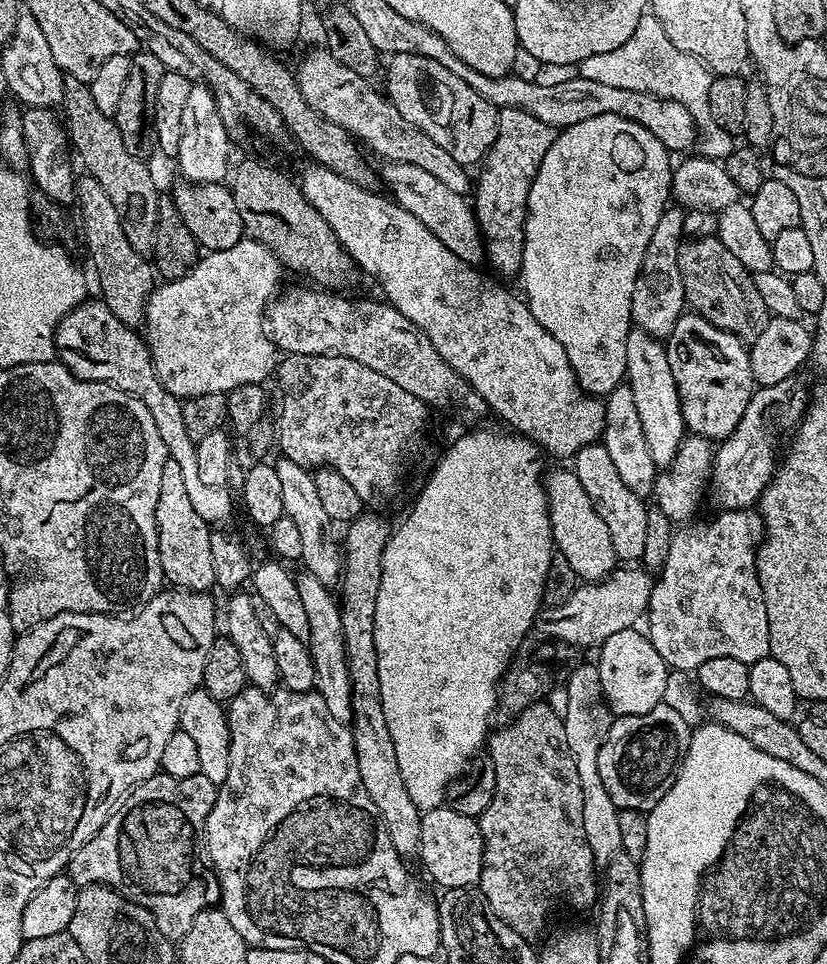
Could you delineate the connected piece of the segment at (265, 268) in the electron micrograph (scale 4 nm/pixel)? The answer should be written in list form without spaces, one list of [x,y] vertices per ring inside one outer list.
[[[243,238],[237,242],[236,246],[232,246],[228,250],[218,250],[217,252],[205,251],[203,255],[197,259],[194,266],[189,267],[188,271],[179,278],[169,279],[168,284],[156,286],[148,295],[148,303],[144,307],[144,323],[142,325],[143,335],[146,337],[146,343],[150,354],[152,355],[152,365],[158,374],[158,378],[162,382],[162,386],[166,386],[166,390],[170,390],[170,394],[181,398],[200,396],[202,394],[214,394],[215,392],[225,393],[234,390],[238,386],[246,386],[247,383],[256,383],[263,385],[267,376],[273,375],[274,369],[278,364],[278,349],[273,344],[272,339],[268,336],[266,327],[266,309],[272,303],[274,297],[281,291],[280,272],[282,273],[282,265],[276,259],[276,255],[267,248],[259,240],[251,238]]]

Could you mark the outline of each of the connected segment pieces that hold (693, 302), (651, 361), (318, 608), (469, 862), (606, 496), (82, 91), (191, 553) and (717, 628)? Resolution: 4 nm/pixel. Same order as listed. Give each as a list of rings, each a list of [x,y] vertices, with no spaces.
[[[716,235],[697,240],[685,239],[678,250],[678,270],[682,274],[682,286],[687,307],[693,313],[708,319],[714,326],[739,336],[745,342],[756,340],[758,334],[766,330],[770,315],[765,303],[762,302],[761,295],[755,289],[753,277],[742,266],[742,262],[738,262],[738,258],[734,258],[734,254],[730,254],[730,250],[722,246],[722,242]]]
[[[633,330],[626,338],[626,383],[634,394],[634,406],[638,406],[638,418],[642,422],[642,434],[646,438],[646,446],[650,450],[650,458],[654,458],[657,469],[667,469],[680,443],[684,441],[686,429],[680,395],[674,382],[674,374],[670,374],[668,350],[663,339]]]
[[[301,571],[296,576],[298,595],[302,597],[302,606],[306,609],[306,618],[310,618],[310,634],[307,645],[312,650],[314,658],[314,670],[316,671],[315,691],[326,702],[330,714],[334,718],[348,722],[352,718],[352,687],[350,686],[350,674],[348,663],[344,657],[344,635],[342,634],[342,618],[340,606],[333,591],[326,587],[314,574]]]
[[[450,806],[427,809],[420,817],[420,850],[419,860],[424,862],[424,868],[432,875],[436,884],[441,884],[441,889],[470,888],[480,883],[480,875],[484,869],[484,839],[480,833],[477,817],[458,814]]]
[[[603,443],[587,444],[586,447],[576,451],[574,457],[574,471],[578,482],[582,482],[582,490],[590,494],[590,502],[594,502],[594,510],[598,510],[598,518],[606,522],[606,530],[610,530],[610,542],[614,542],[616,559],[620,562],[636,562],[641,559],[645,549],[646,522],[649,509],[644,506],[645,501],[622,478],[618,478],[618,469],[614,467],[614,461],[611,460],[610,454],[606,454]]]
[[[73,76],[64,78],[62,112],[69,143],[76,150],[77,159],[84,164],[87,175],[92,176],[109,197],[130,245],[142,255],[147,255],[153,244],[157,228],[158,202],[156,182],[149,168],[126,146],[115,119],[103,114],[95,105],[91,87]]]
[[[167,460],[162,466],[162,483],[158,490],[158,510],[156,511],[156,529],[158,530],[158,554],[162,562],[164,579],[173,589],[190,592],[207,593],[216,583],[214,578],[214,562],[210,562],[210,538],[213,529],[198,518],[198,510],[186,494],[186,486],[182,479],[182,470],[178,470],[178,462]]]
[[[736,511],[740,512],[720,512],[705,524],[688,524],[673,531],[669,557],[653,583],[646,613],[648,641],[662,654],[669,669],[692,674],[710,658],[740,658],[750,665],[770,654],[766,602],[756,572],[758,520],[751,511]]]

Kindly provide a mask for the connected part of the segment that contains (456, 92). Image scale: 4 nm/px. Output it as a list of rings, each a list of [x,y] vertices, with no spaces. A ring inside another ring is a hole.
[[[395,54],[389,60],[392,61],[388,64],[386,95],[398,110],[398,114],[402,114],[406,122],[418,126],[422,134],[434,138],[434,142],[438,142],[438,146],[442,146],[442,150],[446,150],[450,158],[465,166],[479,165],[487,156],[492,143],[496,141],[497,109],[493,108],[490,102],[486,102],[482,94],[478,94],[470,85],[462,82],[458,74],[446,70],[442,62],[434,62],[434,58],[422,58],[422,54]]]

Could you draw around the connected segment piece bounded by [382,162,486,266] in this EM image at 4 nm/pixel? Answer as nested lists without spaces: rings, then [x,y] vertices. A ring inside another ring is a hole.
[[[388,162],[383,167],[382,184],[384,180],[385,186],[388,187],[387,195],[410,214],[414,214],[414,218],[418,218],[418,222],[422,222],[422,226],[426,226],[426,230],[430,230],[430,234],[434,234],[434,238],[438,238],[438,242],[446,246],[446,250],[473,266],[479,265],[479,260],[485,259],[484,237],[476,225],[476,213],[473,205],[469,201],[467,204],[461,193],[450,190],[450,186],[446,186],[440,179],[434,178],[434,174],[429,174],[418,166]]]

